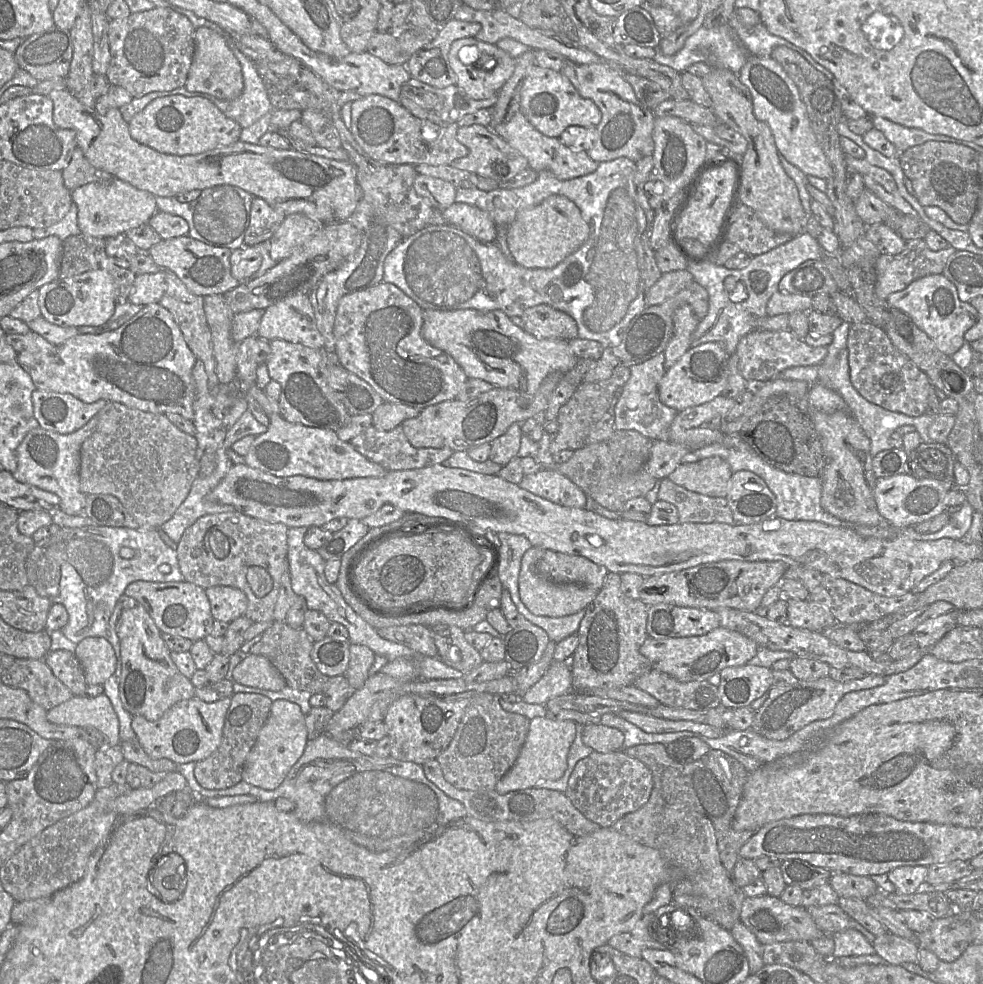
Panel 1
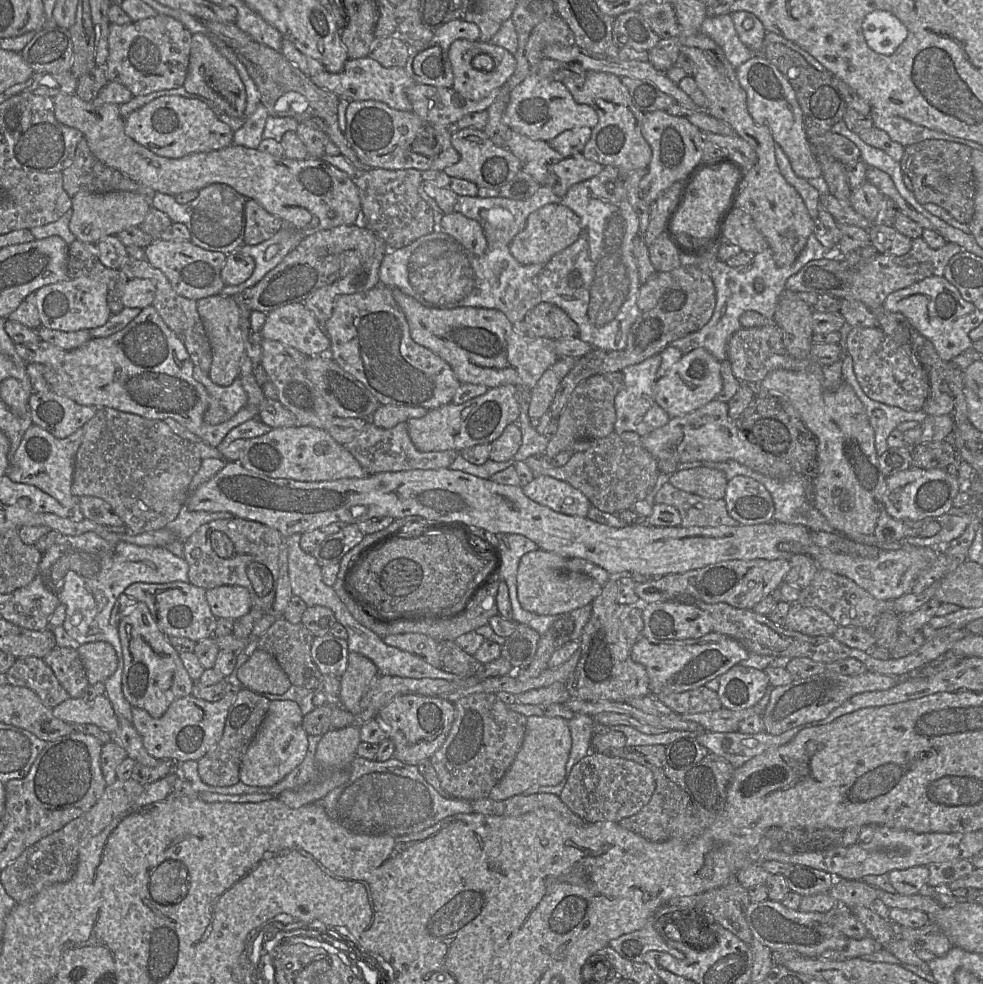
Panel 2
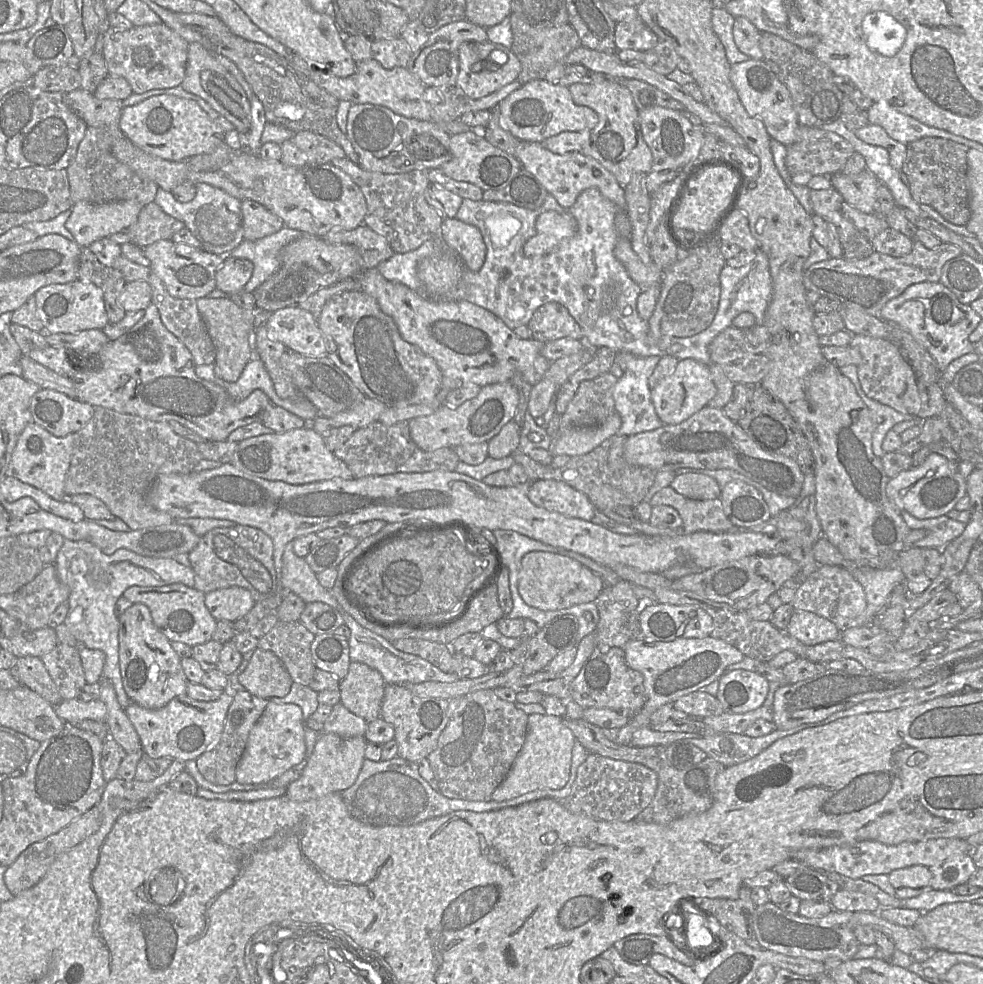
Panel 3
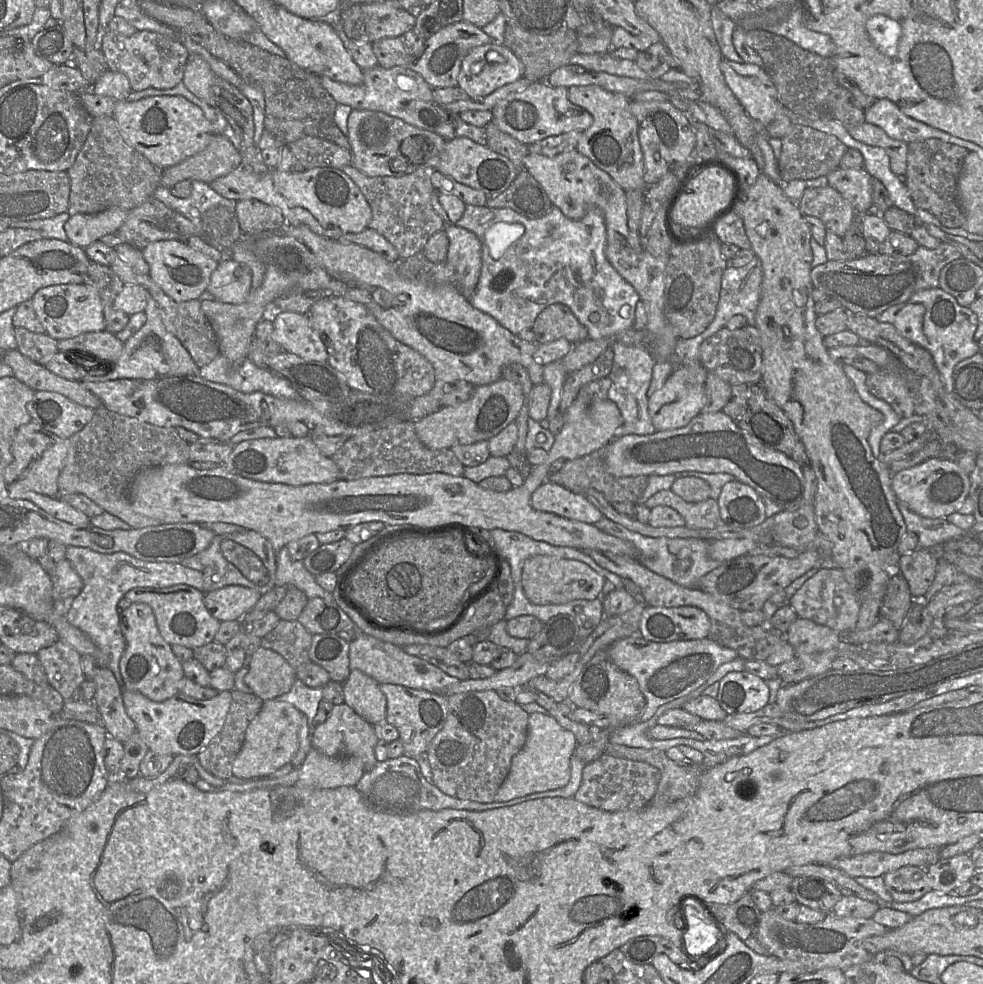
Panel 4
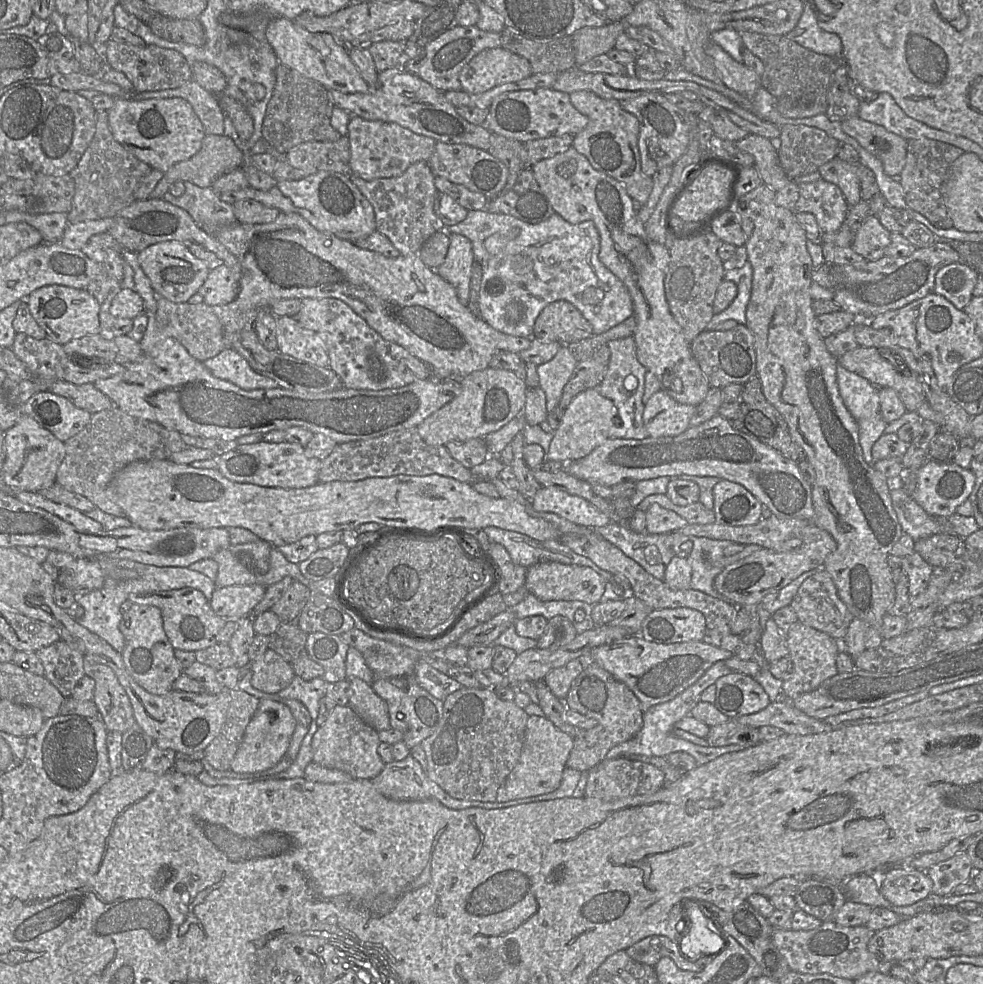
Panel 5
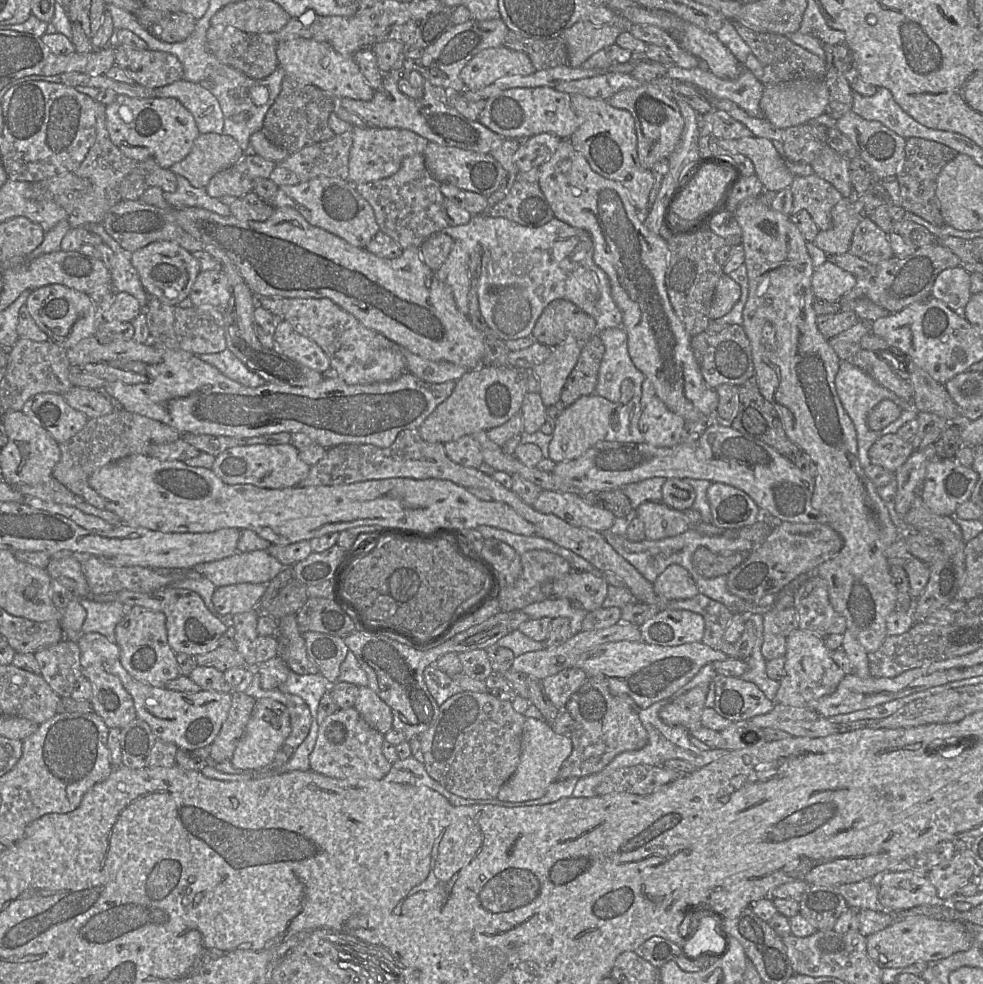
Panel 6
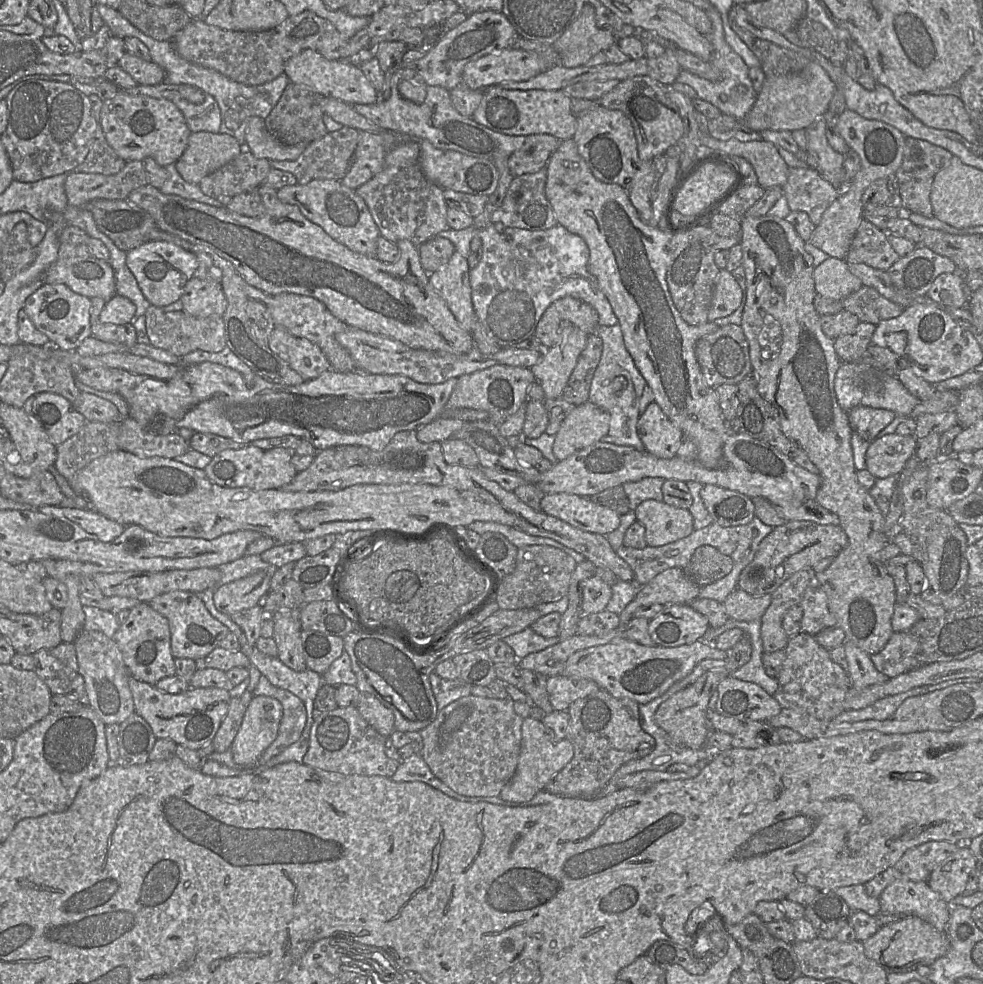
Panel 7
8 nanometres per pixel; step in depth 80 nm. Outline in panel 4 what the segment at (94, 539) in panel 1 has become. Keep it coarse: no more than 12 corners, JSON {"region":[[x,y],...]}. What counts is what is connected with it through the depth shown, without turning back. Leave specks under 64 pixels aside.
{"region":[[67,546],[83,581],[66,614],[103,653],[123,692],[117,604],[133,588],[186,584],[201,571],[125,552]]}

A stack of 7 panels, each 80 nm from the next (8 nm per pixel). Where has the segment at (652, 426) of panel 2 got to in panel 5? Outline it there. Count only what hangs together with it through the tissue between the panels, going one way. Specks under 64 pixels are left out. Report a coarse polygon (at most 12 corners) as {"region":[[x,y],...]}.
{"region":[[633,337],[611,340],[597,391],[617,416],[609,438],[642,440],[647,369]]}

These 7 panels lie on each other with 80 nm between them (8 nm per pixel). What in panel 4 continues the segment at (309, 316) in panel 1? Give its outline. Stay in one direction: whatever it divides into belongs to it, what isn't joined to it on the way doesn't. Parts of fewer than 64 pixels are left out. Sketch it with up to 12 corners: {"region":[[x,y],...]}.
{"region":[[275,312],[273,339],[308,361],[328,360],[306,314]]}

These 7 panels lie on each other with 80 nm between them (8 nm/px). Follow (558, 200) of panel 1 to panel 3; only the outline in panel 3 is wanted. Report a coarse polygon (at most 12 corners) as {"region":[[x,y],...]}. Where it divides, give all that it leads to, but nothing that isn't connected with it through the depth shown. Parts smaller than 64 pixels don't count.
{"region":[[543,211],[526,257],[544,255],[577,231],[569,211]]}

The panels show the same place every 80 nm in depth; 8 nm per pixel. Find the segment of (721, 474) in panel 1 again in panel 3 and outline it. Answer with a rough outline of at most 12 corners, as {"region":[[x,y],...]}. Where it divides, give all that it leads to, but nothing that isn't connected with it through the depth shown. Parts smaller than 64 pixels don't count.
{"region":[[701,471],[677,475],[670,486],[694,500],[720,498],[714,478]]}

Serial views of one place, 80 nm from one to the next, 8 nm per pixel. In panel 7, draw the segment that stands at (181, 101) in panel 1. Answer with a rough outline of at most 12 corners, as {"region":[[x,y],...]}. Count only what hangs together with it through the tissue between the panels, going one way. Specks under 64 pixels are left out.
{"region":[[124,90],[103,101],[126,162],[178,161],[191,135],[173,101]]}

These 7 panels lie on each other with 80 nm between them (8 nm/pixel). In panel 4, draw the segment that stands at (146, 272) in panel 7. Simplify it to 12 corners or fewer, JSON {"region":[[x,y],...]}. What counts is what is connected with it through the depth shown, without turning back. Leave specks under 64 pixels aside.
{"region":[[180,240],[142,253],[176,302],[207,291],[218,262]]}

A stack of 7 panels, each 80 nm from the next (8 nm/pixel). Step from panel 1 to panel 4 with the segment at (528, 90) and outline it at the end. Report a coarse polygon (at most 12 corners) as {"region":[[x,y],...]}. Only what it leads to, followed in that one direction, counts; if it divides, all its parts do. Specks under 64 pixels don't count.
{"region":[[533,82],[491,112],[500,131],[526,146],[584,132],[588,111],[567,88]]}

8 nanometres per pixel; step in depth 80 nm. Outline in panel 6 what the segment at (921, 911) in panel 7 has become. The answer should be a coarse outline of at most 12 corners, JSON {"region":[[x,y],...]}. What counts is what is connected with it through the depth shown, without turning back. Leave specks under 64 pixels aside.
{"region":[[887,873],[878,896],[886,911],[939,903],[928,877]]}

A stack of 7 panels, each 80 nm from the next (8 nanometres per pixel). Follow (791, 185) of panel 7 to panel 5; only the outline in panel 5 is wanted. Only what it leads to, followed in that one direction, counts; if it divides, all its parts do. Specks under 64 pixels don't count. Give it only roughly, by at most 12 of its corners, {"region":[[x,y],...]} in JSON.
{"region":[[824,179],[799,184],[795,214],[822,233],[844,223],[849,205]]}

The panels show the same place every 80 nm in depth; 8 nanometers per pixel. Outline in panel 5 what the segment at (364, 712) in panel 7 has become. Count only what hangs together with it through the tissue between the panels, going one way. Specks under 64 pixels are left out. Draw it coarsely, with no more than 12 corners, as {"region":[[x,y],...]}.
{"region":[[360,678],[348,706],[376,731],[391,726],[386,701]]}

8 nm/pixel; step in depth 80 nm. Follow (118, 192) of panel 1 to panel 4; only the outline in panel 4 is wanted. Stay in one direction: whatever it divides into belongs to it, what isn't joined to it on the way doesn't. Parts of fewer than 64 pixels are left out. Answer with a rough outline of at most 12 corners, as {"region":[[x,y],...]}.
{"region":[[129,210],[75,214],[64,224],[68,241],[85,249],[117,231]]}

